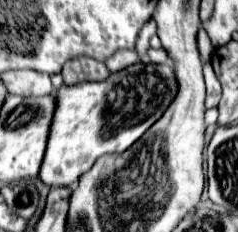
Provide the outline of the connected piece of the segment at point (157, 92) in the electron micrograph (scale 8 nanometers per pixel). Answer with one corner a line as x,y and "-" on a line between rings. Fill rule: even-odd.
135,63
111,73
105,81
61,85
55,91
55,115
39,177
51,187
71,187
93,163
107,153
123,153
169,107
177,93
171,65

